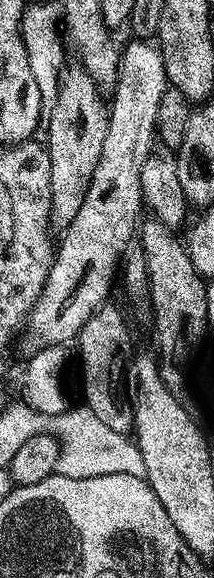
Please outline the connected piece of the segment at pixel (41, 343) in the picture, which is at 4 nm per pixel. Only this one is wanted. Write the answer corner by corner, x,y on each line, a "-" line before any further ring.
150,42
133,43
120,52
118,76
112,87
114,101
111,99
108,104
110,121
108,134
104,134
104,150
100,150
100,162
96,162
96,170
92,170
90,185
80,210
76,210
76,218
72,218
57,241
50,276
36,306
28,313
30,344
34,350
50,345
66,346
77,337
84,322
107,303
106,295
114,274
116,278
116,265
136,236
138,214
144,208
140,174
156,146
157,111
168,83
159,49

